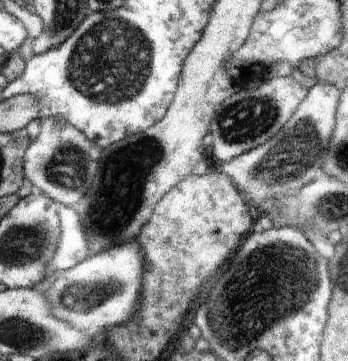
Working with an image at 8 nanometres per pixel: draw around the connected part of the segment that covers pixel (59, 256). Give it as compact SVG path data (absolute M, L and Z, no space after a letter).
M58 204L58 218L60 223L60 239L55 246L54 255L46 263L46 276L49 281L60 270L72 269L74 265L88 259L86 247L86 233L82 229L80 217L75 208Z

